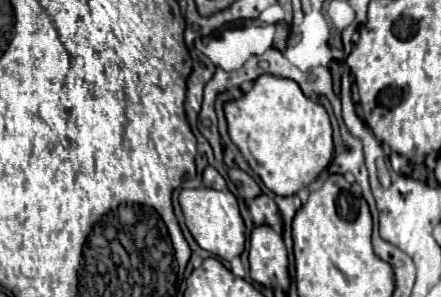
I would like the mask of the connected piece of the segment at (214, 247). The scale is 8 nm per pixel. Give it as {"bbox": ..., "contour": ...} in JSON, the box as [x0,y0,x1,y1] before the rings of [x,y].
{"bbox":[179,189,245,261],"contour":[[[183,189],[179,193],[179,205],[183,209],[185,225],[205,251],[213,253],[219,259],[231,261],[239,257],[245,247],[245,225],[239,213],[237,199],[231,191],[217,191],[217,189]]]}

